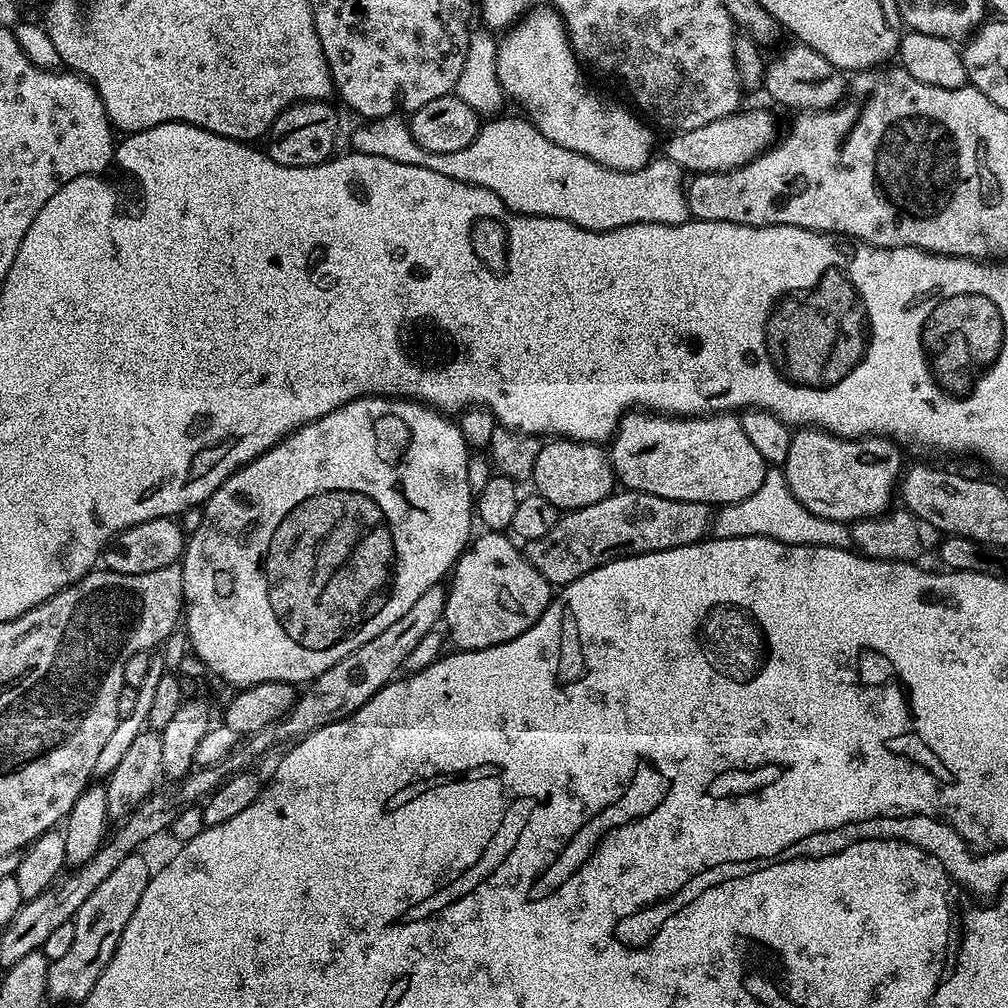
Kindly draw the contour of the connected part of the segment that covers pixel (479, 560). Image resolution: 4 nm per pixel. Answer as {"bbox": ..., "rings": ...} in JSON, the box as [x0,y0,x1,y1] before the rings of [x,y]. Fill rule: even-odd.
{"bbox":[444,531,554,651],"rings":[[[487,531],[482,534],[456,561],[444,604],[444,618],[456,644],[454,646],[459,651],[486,649],[518,638],[526,630],[530,630],[534,622],[540,620],[540,616],[554,599],[553,585],[526,559],[519,543],[513,544],[505,533]]]}

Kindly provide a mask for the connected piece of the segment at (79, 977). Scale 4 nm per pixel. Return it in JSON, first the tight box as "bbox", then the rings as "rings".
{"bbox":[47,851,150,1002],"rings":[[[139,851],[131,852],[122,859],[110,876],[95,887],[86,902],[77,910],[74,919],[74,942],[62,958],[48,965],[47,995],[56,1000],[73,1000],[79,1002],[94,990],[94,982],[106,970],[118,942],[122,938],[122,930],[126,930],[126,922],[130,922],[130,914],[138,907],[138,898],[142,898],[142,890],[146,890],[150,879],[148,860],[140,856]]]}

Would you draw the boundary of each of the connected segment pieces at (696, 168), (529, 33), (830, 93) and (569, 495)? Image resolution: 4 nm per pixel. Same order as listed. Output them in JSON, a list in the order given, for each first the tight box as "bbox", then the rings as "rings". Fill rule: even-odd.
[{"bbox":[663,110,778,172],"rings":[[[738,110],[726,118],[695,127],[694,130],[673,133],[665,146],[663,157],[686,172],[724,172],[748,164],[775,143],[778,136],[773,116],[764,110]]]},{"bbox":[496,7,654,172],"rings":[[[533,7],[503,36],[496,65],[504,95],[525,108],[523,111],[536,129],[546,134],[550,142],[558,142],[558,146],[566,146],[566,150],[589,156],[594,162],[620,172],[633,172],[648,165],[654,156],[653,129],[647,123],[644,125],[631,107],[623,108],[607,100],[598,89],[588,85],[585,69],[572,49],[564,20],[555,8]]]},{"bbox":[763,42,847,111],"rings":[[[792,42],[784,52],[767,63],[763,89],[782,106],[799,111],[820,111],[839,104],[847,95],[847,85],[847,75],[823,58],[822,54],[805,44]]]},{"bbox":[530,438,618,510],"rings":[[[552,438],[541,443],[538,459],[534,461],[534,470],[530,477],[535,495],[546,498],[546,502],[554,502],[554,506],[561,510],[571,510],[582,506],[594,506],[594,502],[602,502],[617,487],[618,481],[609,453],[604,452],[599,443],[586,440],[570,440],[567,438]]]}]

